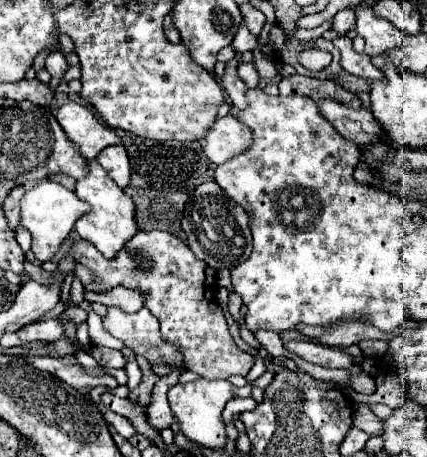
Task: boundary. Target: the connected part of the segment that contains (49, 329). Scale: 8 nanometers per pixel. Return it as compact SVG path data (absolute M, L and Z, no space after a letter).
M52 318L48 322L34 322L18 330L18 336L22 342L42 340L42 342L54 342L64 336L64 326L58 318Z

